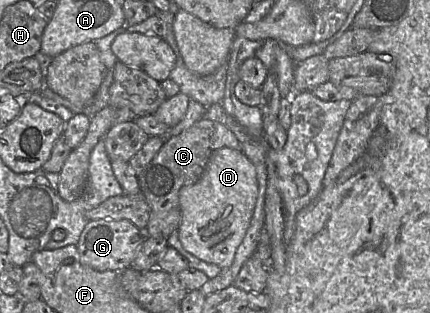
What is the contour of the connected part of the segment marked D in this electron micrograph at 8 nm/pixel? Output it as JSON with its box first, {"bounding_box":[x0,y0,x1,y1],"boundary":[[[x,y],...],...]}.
{"bounding_box":[178,150,258,269],"boundary":[[[214,150],[200,179],[179,191],[178,238],[184,249],[221,269],[229,267],[250,224],[258,195],[256,168],[242,150]]]}

